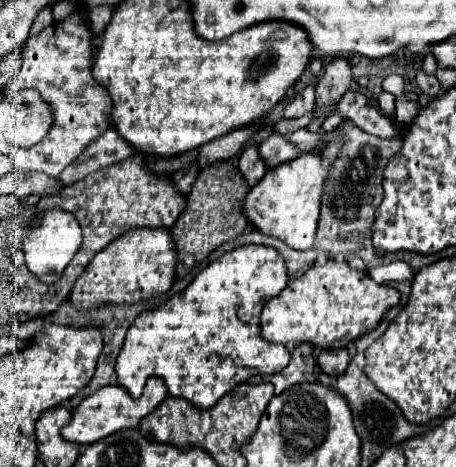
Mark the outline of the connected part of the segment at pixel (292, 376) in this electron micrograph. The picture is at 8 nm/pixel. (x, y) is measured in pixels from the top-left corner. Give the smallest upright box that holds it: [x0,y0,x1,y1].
[264,344,316,394]

